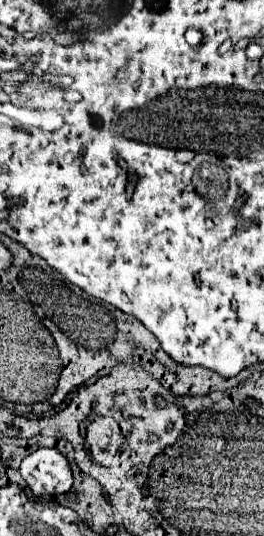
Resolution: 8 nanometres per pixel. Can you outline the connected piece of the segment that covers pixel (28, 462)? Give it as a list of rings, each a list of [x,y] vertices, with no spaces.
[[[38,449],[22,459],[20,473],[36,497],[68,493],[72,469],[68,459],[56,449]]]

